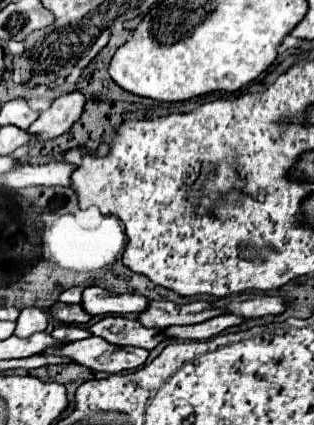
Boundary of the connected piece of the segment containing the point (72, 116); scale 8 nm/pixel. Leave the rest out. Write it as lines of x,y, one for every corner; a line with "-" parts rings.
80,91
66,93
58,97
48,111
44,111
32,127
28,127
30,133
38,135
38,141
54,139
62,133
66,133
76,121
80,121
84,113
86,97

